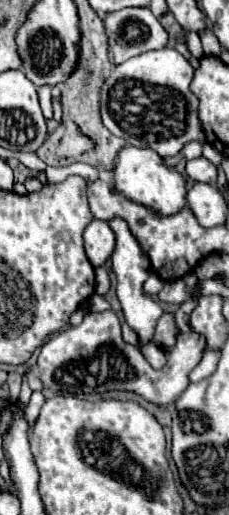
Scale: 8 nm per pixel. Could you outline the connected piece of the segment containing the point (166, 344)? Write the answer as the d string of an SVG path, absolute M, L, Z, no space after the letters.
M164 313L156 325L156 331L154 331L154 337L152 337L152 343L156 347L164 347L166 351L172 351L174 343L176 343L176 337L178 337L178 325L174 321L174 315L172 313Z

